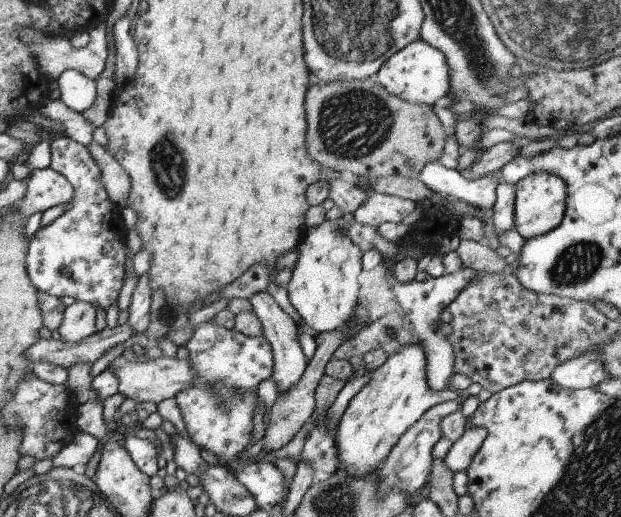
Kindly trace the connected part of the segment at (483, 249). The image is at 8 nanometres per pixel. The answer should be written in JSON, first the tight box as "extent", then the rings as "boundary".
{"extent":[456,240,509,272],"boundary":[[[460,240],[456,251],[464,267],[476,272],[502,272],[509,265],[509,260],[496,254],[495,250],[492,251],[486,242]]]}

